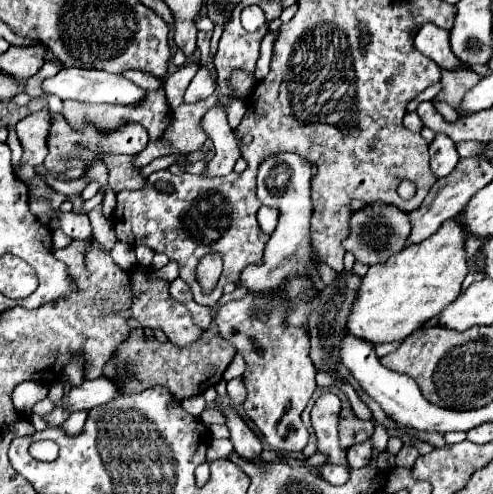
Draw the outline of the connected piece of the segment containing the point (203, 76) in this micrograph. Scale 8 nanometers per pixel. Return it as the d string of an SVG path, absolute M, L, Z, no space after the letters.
M199 65L197 75L193 77L191 85L187 87L185 103L195 103L195 101L201 101L201 99L209 97L215 91L215 86L215 77L207 71L205 65Z

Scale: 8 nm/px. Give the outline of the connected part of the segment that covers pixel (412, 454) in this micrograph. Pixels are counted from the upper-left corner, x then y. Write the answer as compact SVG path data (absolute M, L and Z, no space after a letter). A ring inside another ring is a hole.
M405 445L405 447L399 451L399 455L395 457L395 463L397 463L397 467L407 467L407 469L411 469L411 465L415 465L417 457L419 457L419 451L417 451L415 447L407 447L407 445Z

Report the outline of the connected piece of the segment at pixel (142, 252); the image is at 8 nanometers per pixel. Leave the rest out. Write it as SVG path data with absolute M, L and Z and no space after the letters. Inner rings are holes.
M139 245L139 247L135 247L135 253L137 253L137 263L141 265L141 267L149 267L151 265L151 259L153 259L153 249L147 249L145 245Z

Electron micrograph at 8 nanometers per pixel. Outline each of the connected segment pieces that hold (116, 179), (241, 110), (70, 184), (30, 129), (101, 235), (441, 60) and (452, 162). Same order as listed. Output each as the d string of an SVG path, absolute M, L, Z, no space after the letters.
M107 155L103 163L109 169L109 187L119 193L123 189L141 189L145 179L139 175L139 169L131 165L129 155Z
M237 99L237 101L233 101L233 103L229 105L227 119L229 119L231 129L237 129L237 127L239 127L239 123L241 123L241 119L243 119L245 111L247 111L247 105L245 105L241 99Z
M41 175L41 177L47 181L47 185L53 189L57 189L57 192L62 194L63 192L75 192L75 196L81 196L80 190L85 188L83 178L73 181L59 181L59 179L51 177L51 175Z
M47 109L27 115L17 123L17 137L23 147L21 163L15 169L15 175L21 181L31 181L35 177L35 167L43 163L47 155L47 133L49 133L49 113Z
M97 205L95 209L89 211L89 219L93 225L93 239L99 241L99 245L103 245L103 249L107 249L107 253L113 249L113 245L117 243L115 233L113 233L113 223L103 215L101 205Z
M425 23L417 37L415 37L415 47L431 57L441 69L463 69L463 67L469 67L465 63L461 63L455 53L451 53L447 47L449 47L449 33L445 29L437 29L433 23Z
M437 133L435 141L429 145L429 153L431 153L431 171L437 179L447 177L459 161L455 143L449 141L449 137L443 133Z

